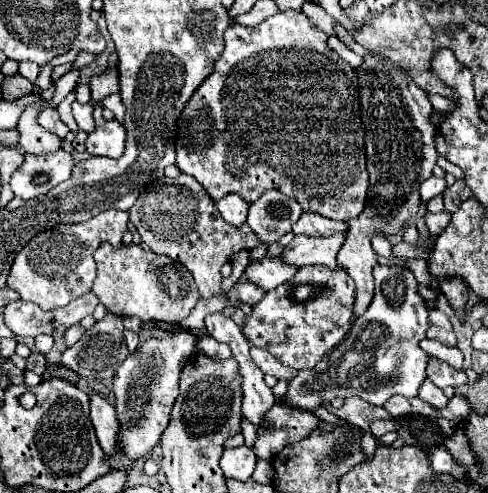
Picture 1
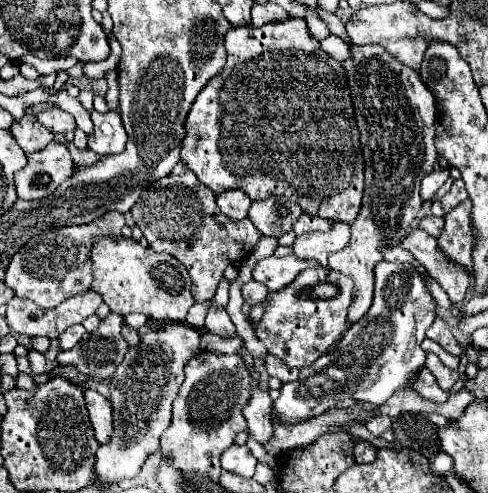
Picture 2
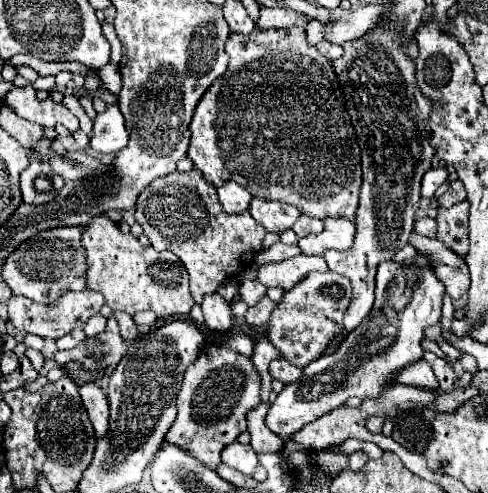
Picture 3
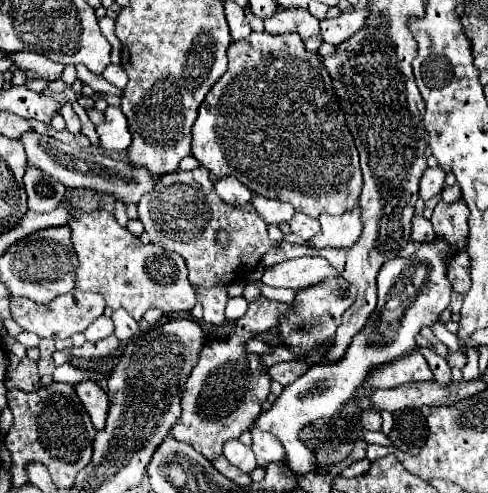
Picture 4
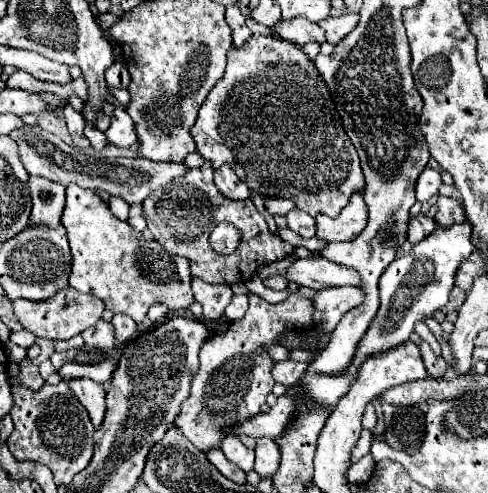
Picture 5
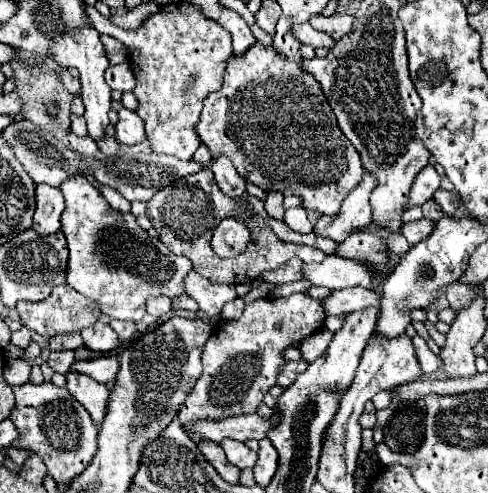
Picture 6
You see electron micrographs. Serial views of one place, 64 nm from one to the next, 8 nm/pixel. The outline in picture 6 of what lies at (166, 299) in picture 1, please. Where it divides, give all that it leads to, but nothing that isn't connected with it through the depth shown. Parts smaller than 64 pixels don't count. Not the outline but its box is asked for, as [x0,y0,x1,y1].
[62,178,192,322]

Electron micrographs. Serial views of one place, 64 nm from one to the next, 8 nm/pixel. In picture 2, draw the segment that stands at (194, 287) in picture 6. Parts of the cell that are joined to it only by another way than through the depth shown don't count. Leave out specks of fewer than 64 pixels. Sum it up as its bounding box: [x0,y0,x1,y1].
[206,308,236,338]

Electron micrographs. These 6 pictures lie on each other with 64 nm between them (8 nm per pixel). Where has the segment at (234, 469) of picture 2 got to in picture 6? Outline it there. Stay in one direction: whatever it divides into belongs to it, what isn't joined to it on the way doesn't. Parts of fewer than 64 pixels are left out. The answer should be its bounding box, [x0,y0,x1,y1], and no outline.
[220,438,258,470]

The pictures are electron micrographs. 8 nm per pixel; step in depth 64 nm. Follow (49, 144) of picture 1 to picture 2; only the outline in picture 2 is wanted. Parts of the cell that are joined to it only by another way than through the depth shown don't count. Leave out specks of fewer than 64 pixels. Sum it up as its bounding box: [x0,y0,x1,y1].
[10,102,54,154]

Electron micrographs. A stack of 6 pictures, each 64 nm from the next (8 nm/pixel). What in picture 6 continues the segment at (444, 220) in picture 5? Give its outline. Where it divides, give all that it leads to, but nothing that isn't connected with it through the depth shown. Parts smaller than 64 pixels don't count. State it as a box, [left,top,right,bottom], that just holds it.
[434,190,460,216]

